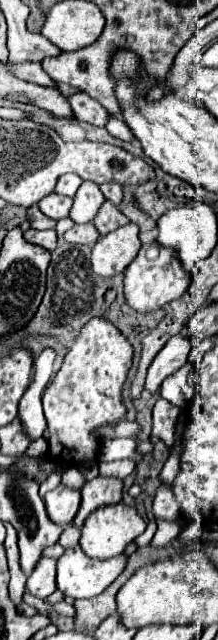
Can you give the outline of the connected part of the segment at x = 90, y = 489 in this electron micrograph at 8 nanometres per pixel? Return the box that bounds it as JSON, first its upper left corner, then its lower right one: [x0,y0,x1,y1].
[73,475,123,527]

